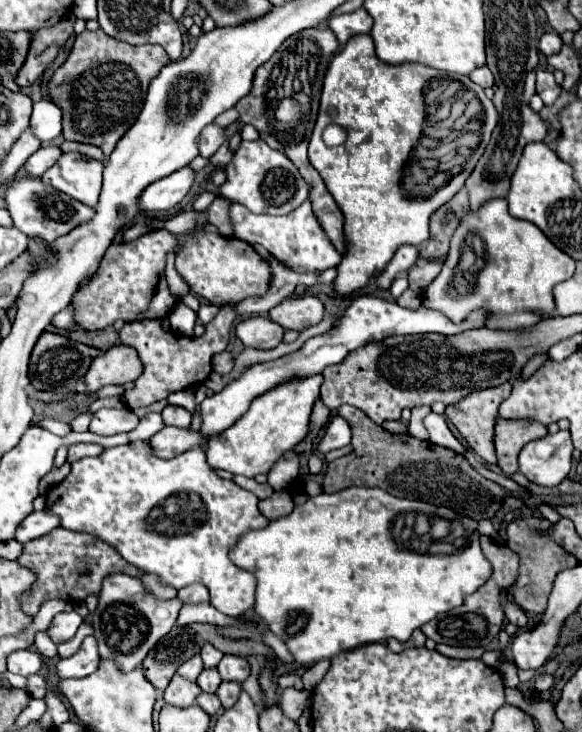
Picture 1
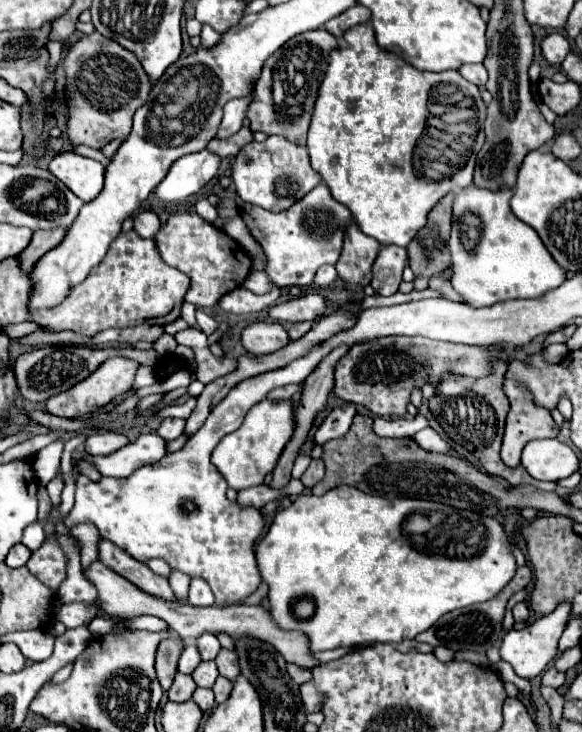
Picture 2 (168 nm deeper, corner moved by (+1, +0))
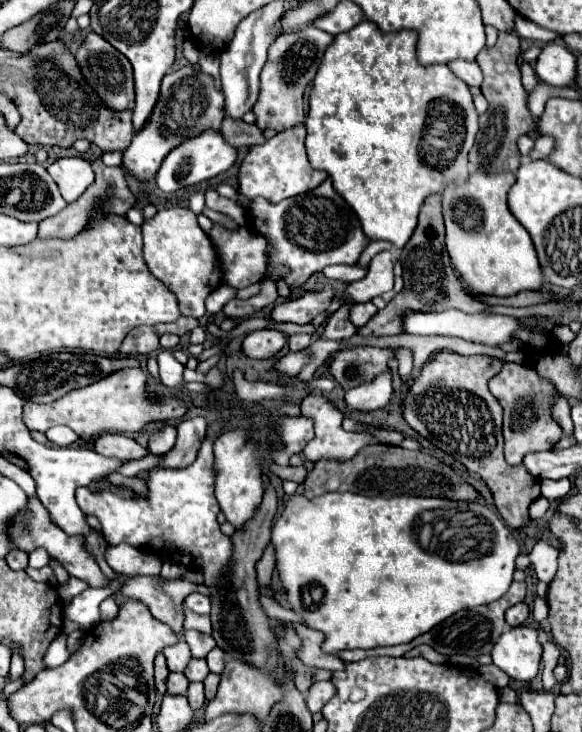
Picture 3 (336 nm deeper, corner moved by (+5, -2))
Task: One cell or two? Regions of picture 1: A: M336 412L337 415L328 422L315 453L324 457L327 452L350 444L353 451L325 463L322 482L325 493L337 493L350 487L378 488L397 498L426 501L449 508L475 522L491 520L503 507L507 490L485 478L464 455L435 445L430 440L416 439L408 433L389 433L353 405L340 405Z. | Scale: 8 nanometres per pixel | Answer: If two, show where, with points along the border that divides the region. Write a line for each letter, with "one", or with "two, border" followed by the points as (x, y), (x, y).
A: two, border (337, 415), (341, 416), (348, 423), (351, 432), (350, 443)

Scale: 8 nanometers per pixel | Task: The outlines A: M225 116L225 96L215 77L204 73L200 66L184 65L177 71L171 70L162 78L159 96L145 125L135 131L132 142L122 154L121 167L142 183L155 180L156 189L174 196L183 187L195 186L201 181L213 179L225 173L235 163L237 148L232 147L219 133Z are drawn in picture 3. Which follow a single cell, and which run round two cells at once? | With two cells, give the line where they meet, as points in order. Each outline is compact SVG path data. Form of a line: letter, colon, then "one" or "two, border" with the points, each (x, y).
A: two, border (218, 131), (209, 129), (183, 141), (163, 159), (155, 179)

